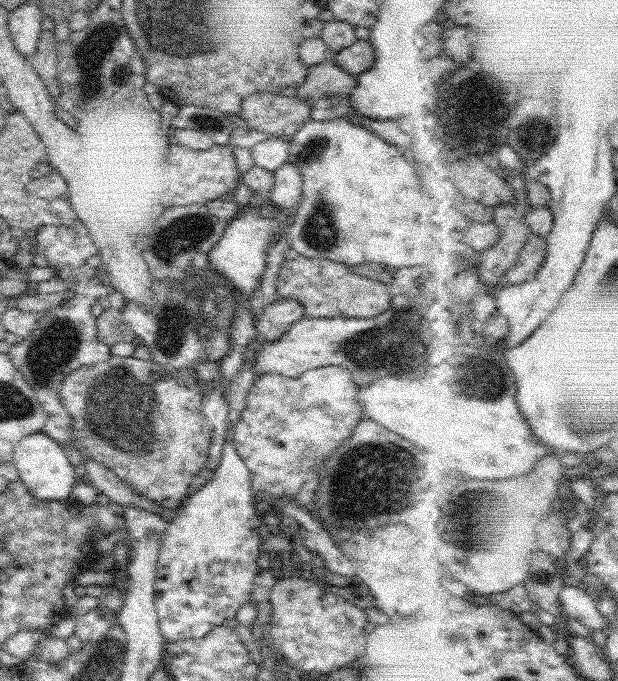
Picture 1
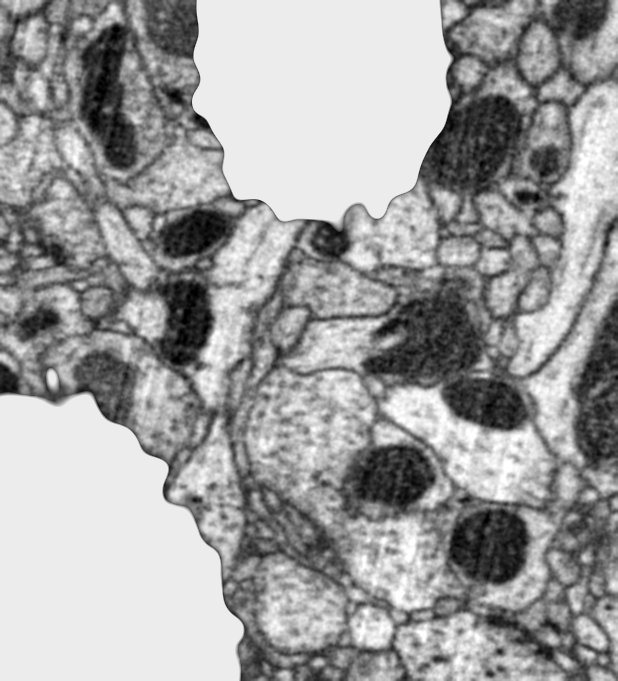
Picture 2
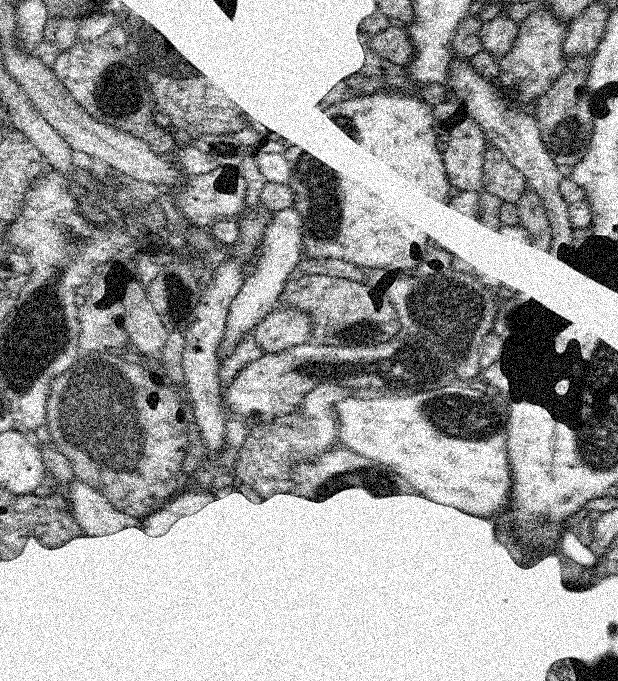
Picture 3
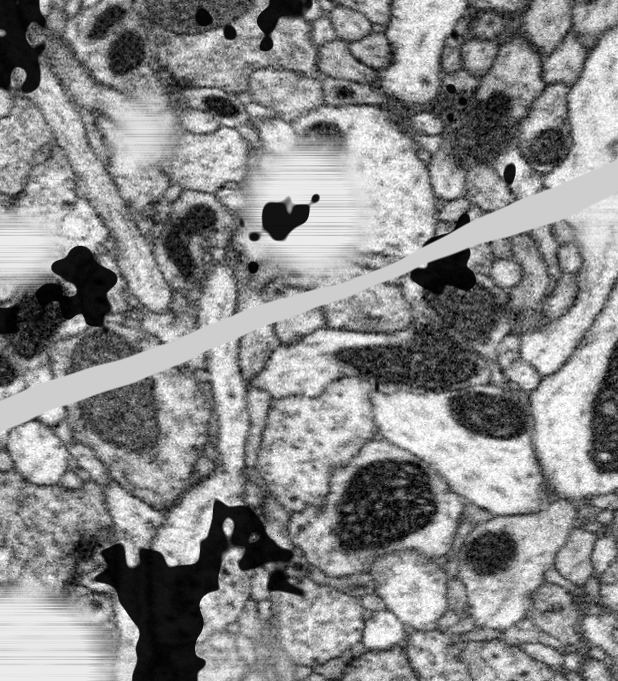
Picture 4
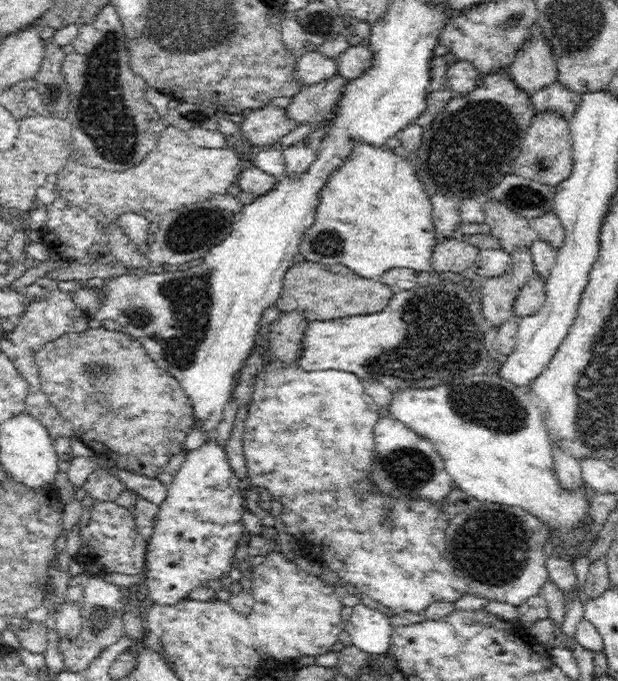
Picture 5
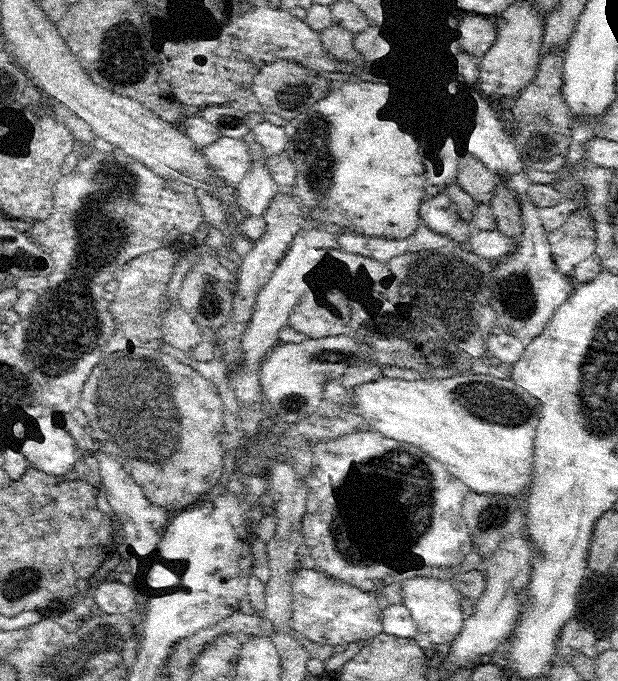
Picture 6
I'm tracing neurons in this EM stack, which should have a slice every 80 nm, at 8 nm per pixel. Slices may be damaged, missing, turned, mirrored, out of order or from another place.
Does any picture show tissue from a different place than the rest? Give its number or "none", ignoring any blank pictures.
none

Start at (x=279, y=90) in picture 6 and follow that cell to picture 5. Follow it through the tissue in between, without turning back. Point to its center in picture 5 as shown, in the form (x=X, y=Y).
(x=261, y=127)

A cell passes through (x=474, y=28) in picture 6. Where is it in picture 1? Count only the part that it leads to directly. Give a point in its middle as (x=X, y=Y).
(x=459, y=41)

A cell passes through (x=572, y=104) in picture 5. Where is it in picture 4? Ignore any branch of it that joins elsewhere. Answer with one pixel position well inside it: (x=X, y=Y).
(x=566, y=64)

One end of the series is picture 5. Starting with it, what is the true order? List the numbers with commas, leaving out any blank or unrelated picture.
5, 2, 1, 4, 3, 6

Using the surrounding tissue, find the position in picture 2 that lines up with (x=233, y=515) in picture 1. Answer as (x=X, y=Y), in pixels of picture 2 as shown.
(x=220, y=491)

